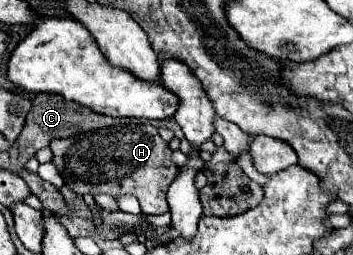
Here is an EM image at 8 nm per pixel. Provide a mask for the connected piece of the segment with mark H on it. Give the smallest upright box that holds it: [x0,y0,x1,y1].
[49,123,179,215]

